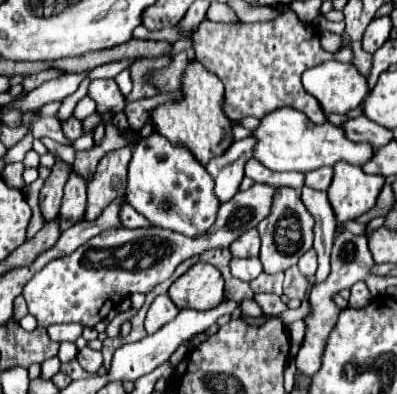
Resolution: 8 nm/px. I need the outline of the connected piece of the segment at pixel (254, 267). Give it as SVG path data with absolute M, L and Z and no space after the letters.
M255 257L255 259L233 259L231 261L231 273L241 279L241 281L253 281L259 277L261 273L261 261Z

